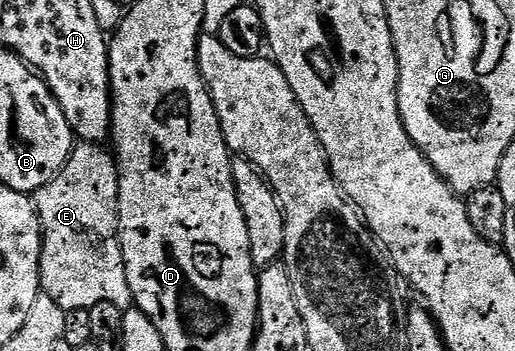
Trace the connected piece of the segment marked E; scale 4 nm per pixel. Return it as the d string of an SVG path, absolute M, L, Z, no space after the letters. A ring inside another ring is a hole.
M81 142L74 147L69 155L69 160L63 166L63 170L47 186L43 186L35 194L35 207L37 216L41 219L41 291L56 302L66 312L74 312L80 308L88 310L99 302L115 302L122 310L133 304L131 286L127 286L127 274L123 262L123 250L117 237L117 199L119 198L119 182L117 181L117 162L108 151L104 152L101 144L90 144Z

